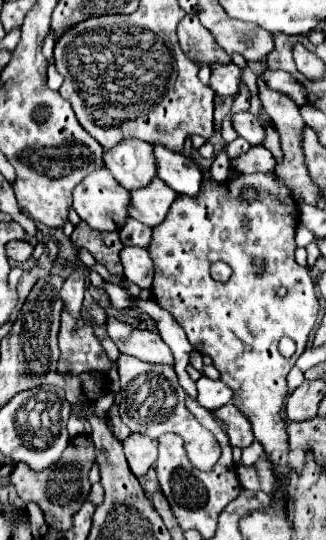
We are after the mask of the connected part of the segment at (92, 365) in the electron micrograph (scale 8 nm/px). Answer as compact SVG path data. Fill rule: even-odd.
M62 312L58 340L60 340L60 360L56 370L60 374L80 376L82 372L92 372L108 376L112 360L100 346L94 334L94 324L84 316L84 312L80 320L72 318L70 312Z

